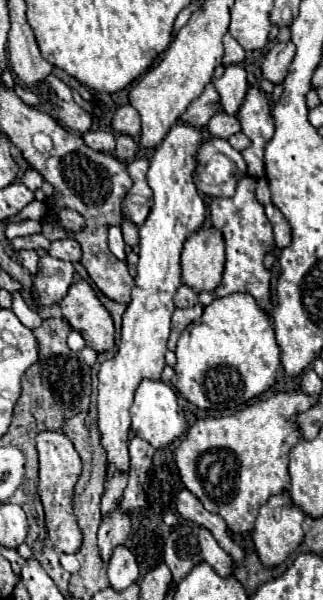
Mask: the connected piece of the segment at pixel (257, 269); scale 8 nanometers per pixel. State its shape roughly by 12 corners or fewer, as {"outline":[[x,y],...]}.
{"outline":[[244,177],[234,197],[212,199],[226,243],[216,297],[248,293],[270,315],[272,225]]}

